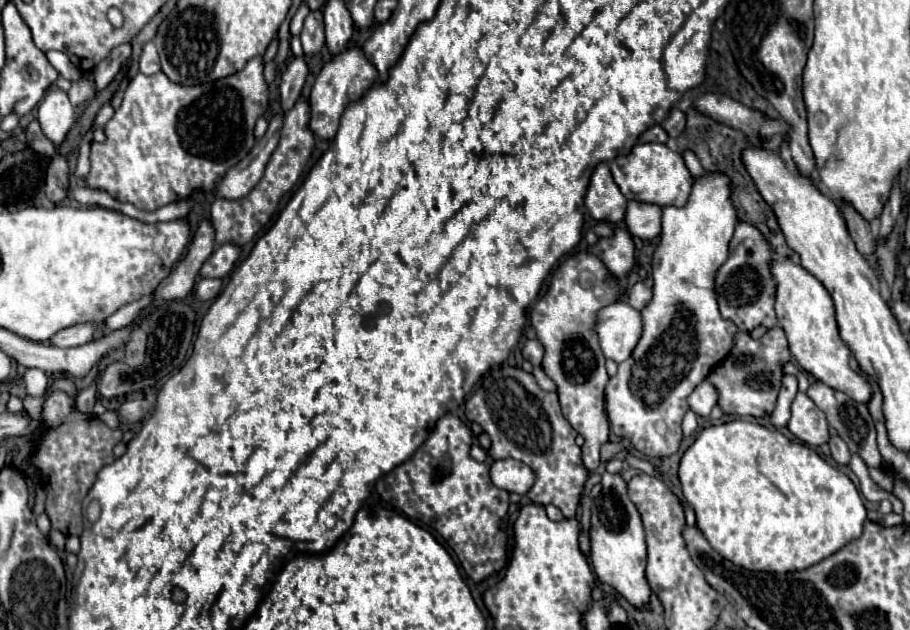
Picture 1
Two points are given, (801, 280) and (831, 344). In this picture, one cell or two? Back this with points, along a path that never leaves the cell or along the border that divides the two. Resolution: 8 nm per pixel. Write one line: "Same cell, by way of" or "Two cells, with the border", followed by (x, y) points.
Same cell, by way of (814, 311)

